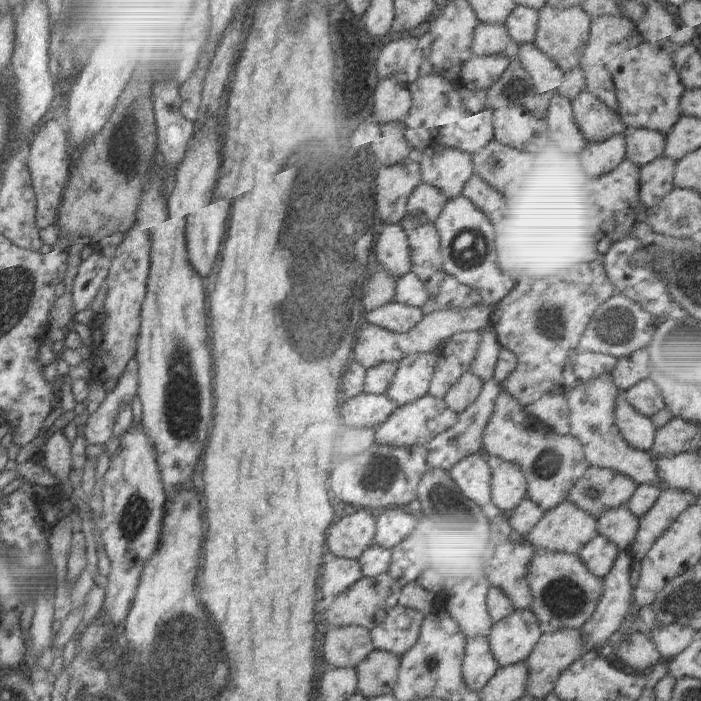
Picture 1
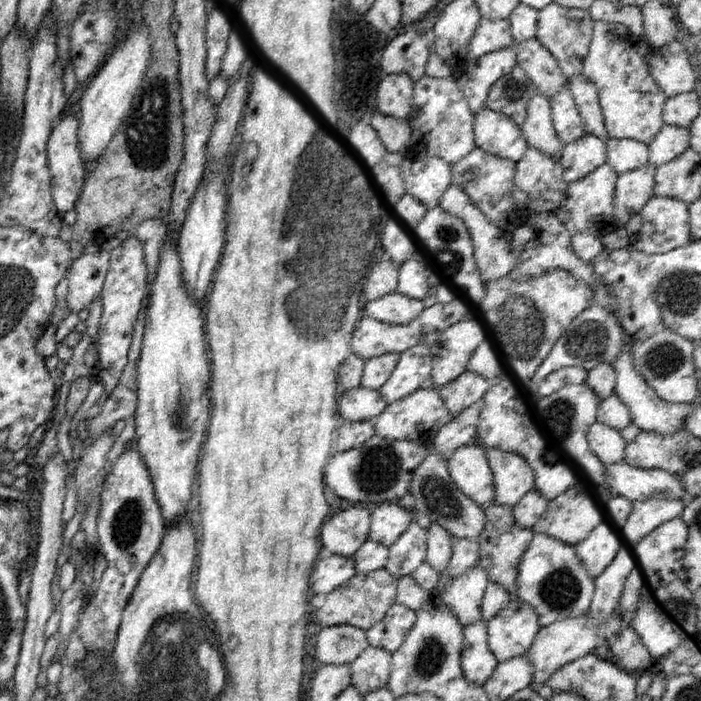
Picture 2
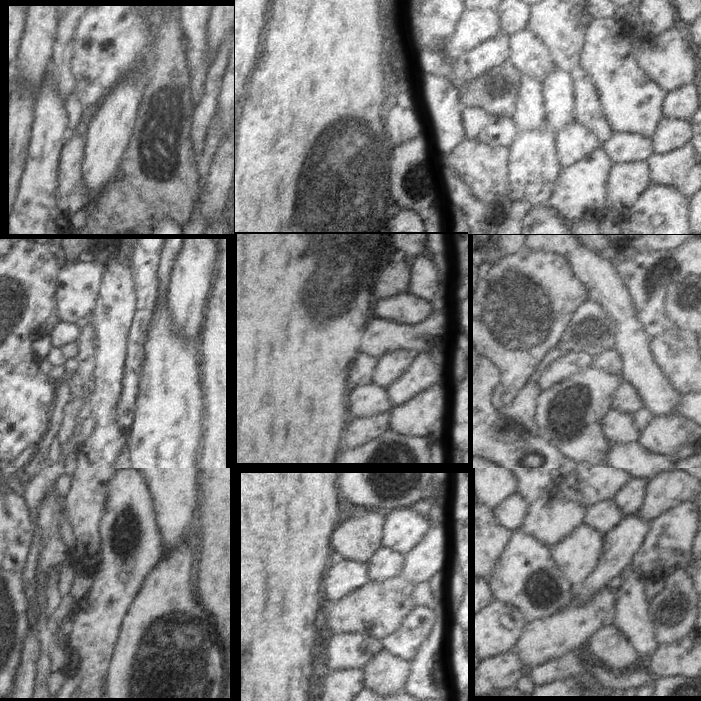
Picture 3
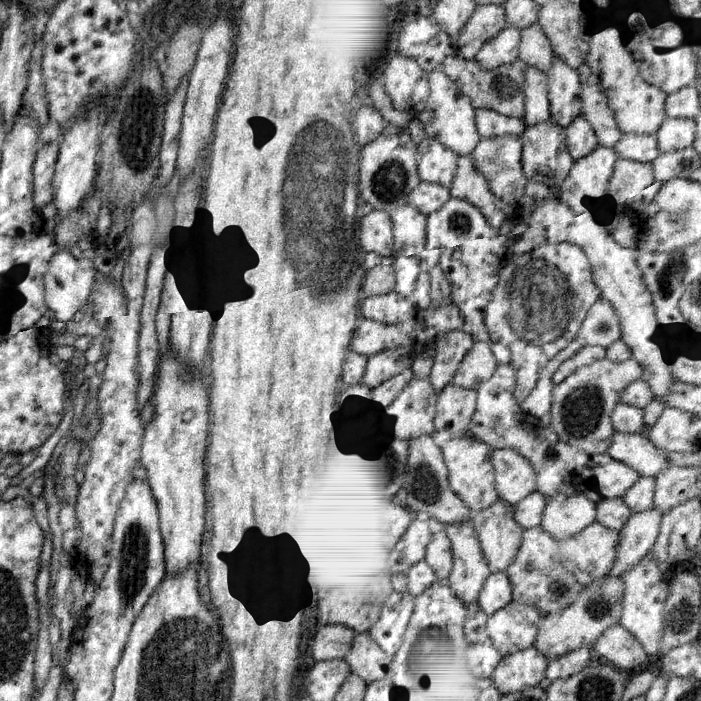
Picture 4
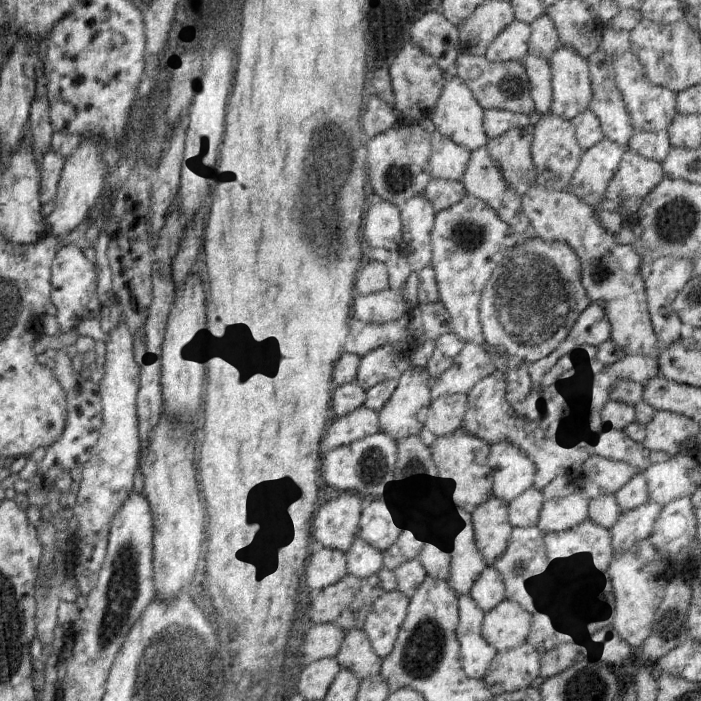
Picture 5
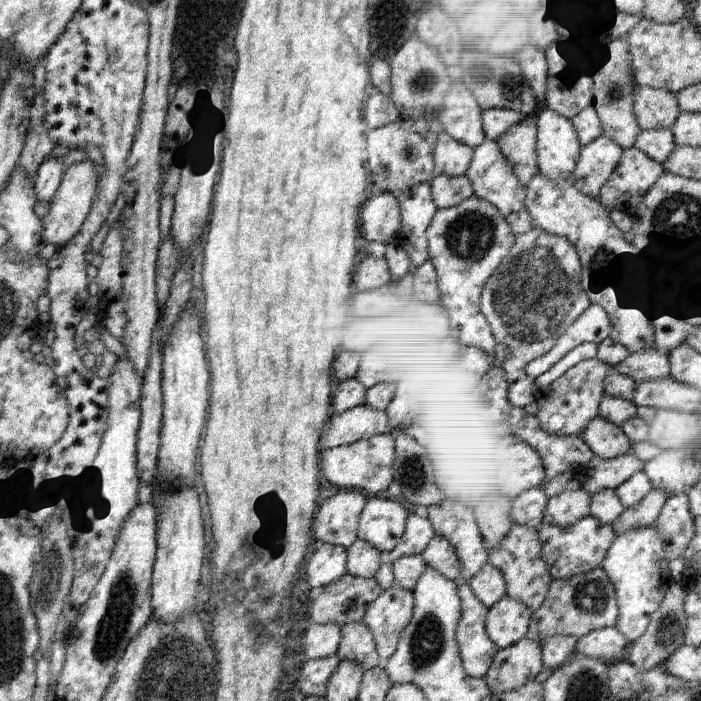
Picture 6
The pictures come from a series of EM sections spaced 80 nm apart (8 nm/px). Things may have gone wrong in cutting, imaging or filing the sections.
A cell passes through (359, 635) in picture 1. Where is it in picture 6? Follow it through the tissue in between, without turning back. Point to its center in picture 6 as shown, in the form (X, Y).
(322, 641)

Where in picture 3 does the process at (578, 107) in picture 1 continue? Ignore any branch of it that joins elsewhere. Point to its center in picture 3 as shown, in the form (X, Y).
(559, 96)

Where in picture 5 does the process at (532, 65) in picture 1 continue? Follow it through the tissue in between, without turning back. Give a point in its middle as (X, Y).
(544, 39)

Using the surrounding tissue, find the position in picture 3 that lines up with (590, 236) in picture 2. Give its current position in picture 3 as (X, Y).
(585, 228)

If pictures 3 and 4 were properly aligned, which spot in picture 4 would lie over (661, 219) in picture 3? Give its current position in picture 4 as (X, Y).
(680, 217)

